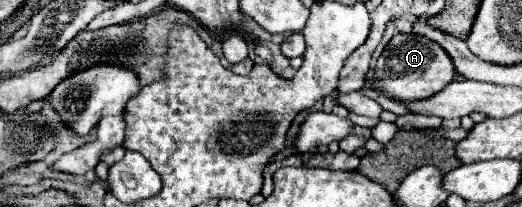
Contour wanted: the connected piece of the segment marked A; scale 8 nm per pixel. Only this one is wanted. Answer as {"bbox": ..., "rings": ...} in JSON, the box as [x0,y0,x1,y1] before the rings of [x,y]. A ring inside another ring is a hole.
{"bbox":[373,33,457,101],"rings":[[[397,33],[381,53],[373,81],[379,83],[383,91],[393,99],[417,101],[439,93],[455,79],[455,73],[457,71],[451,57],[435,41],[415,33]]]}

